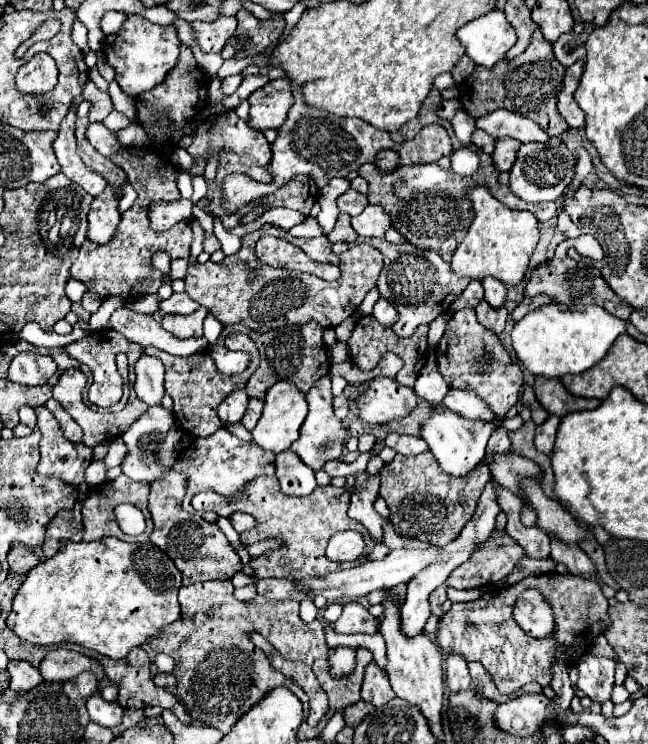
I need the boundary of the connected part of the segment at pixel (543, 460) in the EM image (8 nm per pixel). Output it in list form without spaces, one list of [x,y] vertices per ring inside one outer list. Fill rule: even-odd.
[[[527,421],[523,425],[523,429],[519,431],[511,431],[511,451],[517,453],[517,455],[523,455],[535,463],[539,463],[545,473],[549,473],[549,483],[553,483],[553,475],[549,471],[549,457],[541,451],[537,451],[535,443],[533,443],[533,437],[535,437],[535,423],[533,421]]]

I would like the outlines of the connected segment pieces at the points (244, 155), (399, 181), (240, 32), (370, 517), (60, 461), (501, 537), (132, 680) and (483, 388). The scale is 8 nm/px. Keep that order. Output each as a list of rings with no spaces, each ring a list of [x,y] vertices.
[[[229,109],[229,111],[223,111],[219,115],[209,115],[195,131],[195,137],[193,137],[193,143],[187,147],[189,155],[197,157],[197,155],[205,155],[205,157],[211,157],[211,155],[217,155],[219,157],[219,169],[217,169],[216,181],[209,183],[207,194],[205,198],[209,199],[209,211],[207,213],[212,216],[212,208],[216,210],[217,215],[223,219],[223,225],[225,229],[231,229],[238,225],[239,219],[241,219],[241,211],[237,211],[235,215],[233,213],[225,213],[225,209],[220,207],[220,201],[223,201],[223,195],[221,195],[221,185],[225,181],[225,175],[231,175],[231,173],[245,173],[249,179],[253,181],[259,181],[259,183],[269,183],[269,173],[265,171],[269,159],[271,159],[271,145],[269,141],[265,139],[265,135],[261,131],[255,131],[253,127],[249,127],[243,119],[237,117],[235,109]]]
[[[475,147],[481,165],[473,177],[459,177],[459,183],[431,183],[429,189],[419,189],[415,185],[415,165],[413,167],[397,167],[391,173],[381,173],[375,165],[361,165],[359,175],[369,181],[369,203],[373,205],[383,205],[391,215],[393,215],[393,227],[403,233],[403,237],[423,249],[435,249],[447,263],[451,263],[453,251],[457,243],[465,237],[463,231],[467,231],[471,219],[473,219],[473,209],[469,205],[469,199],[459,199],[457,195],[465,191],[471,183],[485,183],[489,189],[501,199],[507,201],[503,191],[511,191],[509,185],[501,185],[497,179],[497,169],[487,153],[483,153],[479,147]]]
[[[241,9],[237,13],[237,21],[239,21],[239,25],[237,25],[233,39],[229,39],[229,43],[221,51],[223,59],[253,57],[253,55],[261,53],[263,49],[267,49],[279,41],[283,27],[285,27],[283,19],[261,21],[245,9]]]
[[[357,471],[355,473],[355,491],[351,495],[351,505],[349,505],[349,517],[361,521],[369,529],[375,541],[381,541],[383,523],[385,523],[385,519],[373,507],[379,495],[379,483],[381,483],[379,473],[371,475],[367,471]]]
[[[45,405],[35,407],[35,413],[37,413],[37,427],[43,435],[41,461],[39,461],[37,473],[39,475],[57,475],[65,483],[77,487],[79,499],[85,499],[85,493],[89,491],[89,487],[85,485],[83,473],[93,459],[91,449],[87,445],[69,443],[63,437],[57,419]]]
[[[493,531],[489,541],[485,541],[485,543],[501,543],[501,547],[505,547],[505,551],[477,551],[477,555],[471,555],[471,559],[467,563],[459,565],[455,571],[451,571],[449,579],[437,591],[433,591],[433,595],[429,595],[431,613],[437,619],[443,619],[443,607],[441,605],[445,603],[449,587],[453,587],[453,589],[475,589],[475,587],[483,587],[483,585],[495,585],[497,581],[505,579],[521,563],[521,559],[525,557],[523,547],[517,545],[505,531]]]
[[[133,647],[131,653],[127,655],[127,659],[121,659],[121,661],[113,661],[113,659],[109,659],[109,657],[103,657],[103,655],[97,655],[97,653],[91,653],[91,651],[83,651],[83,653],[87,653],[87,655],[99,659],[99,661],[103,663],[105,673],[107,673],[107,679],[113,681],[113,683],[117,685],[117,689],[119,689],[117,703],[119,703],[121,707],[125,707],[125,709],[129,709],[129,707],[145,709],[145,707],[151,707],[151,705],[159,705],[161,709],[171,709],[171,711],[175,711],[175,715],[177,715],[181,721],[191,723],[189,713],[185,711],[185,705],[183,705],[175,695],[171,695],[167,689],[155,685],[153,673],[151,673],[151,669],[149,669],[149,663],[151,663],[151,661],[149,661],[149,655],[143,651],[143,647]]]
[[[467,307],[451,315],[447,329],[441,337],[441,347],[447,349],[437,357],[439,371],[451,389],[475,391],[477,397],[491,407],[495,417],[503,417],[507,409],[519,401],[523,387],[523,371],[517,363],[513,363],[501,339],[493,331],[477,323],[473,309]]]

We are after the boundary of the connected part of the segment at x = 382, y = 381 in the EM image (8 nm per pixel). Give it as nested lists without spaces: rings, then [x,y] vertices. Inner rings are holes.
[[[375,377],[367,381],[367,389],[357,397],[359,417],[367,423],[389,423],[403,419],[415,409],[415,405],[415,391],[391,377]]]

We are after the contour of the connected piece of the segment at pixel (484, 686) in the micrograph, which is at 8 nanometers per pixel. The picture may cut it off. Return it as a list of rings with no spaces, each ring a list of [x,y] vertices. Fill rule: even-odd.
[[[475,661],[469,663],[469,673],[471,673],[473,689],[475,689],[477,693],[481,693],[483,697],[495,701],[495,703],[507,703],[507,701],[511,701],[511,699],[515,699],[515,697],[519,697],[519,695],[523,695],[523,693],[527,693],[527,691],[533,691],[533,683],[531,683],[531,685],[525,685],[523,689],[519,689],[519,691],[513,693],[513,695],[503,695],[503,693],[499,693],[499,689],[497,689],[497,685],[493,683],[491,675],[485,671],[485,667],[483,667],[481,663],[475,663]]]

